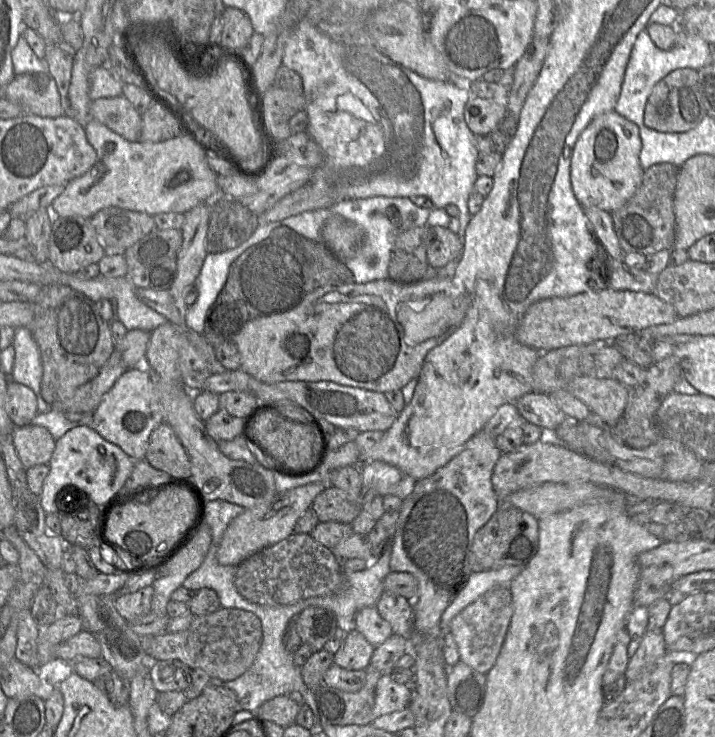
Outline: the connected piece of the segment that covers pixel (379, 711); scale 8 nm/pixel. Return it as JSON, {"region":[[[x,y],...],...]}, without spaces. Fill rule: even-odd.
{"region":[[[382,673],[375,689],[373,720],[403,710],[409,706],[411,699],[412,692],[405,685],[393,681],[389,673]]]}

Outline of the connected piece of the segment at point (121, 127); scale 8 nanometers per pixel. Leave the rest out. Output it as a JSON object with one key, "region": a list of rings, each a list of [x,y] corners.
{"region":[[[124,96],[91,100],[89,116],[128,141],[139,141],[141,114]]]}

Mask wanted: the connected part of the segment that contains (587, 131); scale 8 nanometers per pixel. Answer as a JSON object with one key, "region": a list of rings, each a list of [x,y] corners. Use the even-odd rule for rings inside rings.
{"region":[[[615,110],[595,118],[580,134],[572,152],[571,185],[580,205],[611,213],[628,202],[640,187],[645,171],[639,160],[641,149],[636,124]]]}

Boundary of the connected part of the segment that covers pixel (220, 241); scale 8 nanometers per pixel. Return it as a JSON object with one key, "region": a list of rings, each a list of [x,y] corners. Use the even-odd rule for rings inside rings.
{"region":[[[229,197],[219,199],[210,208],[206,235],[207,253],[221,253],[240,246],[260,224],[260,216],[238,200]]]}

